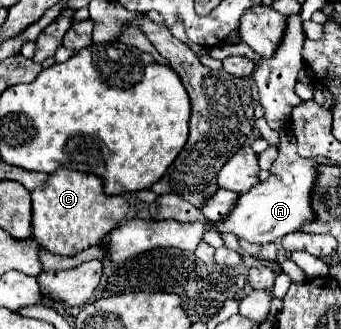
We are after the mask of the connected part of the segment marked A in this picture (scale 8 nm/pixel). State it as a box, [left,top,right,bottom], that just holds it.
[212,128,320,244]

